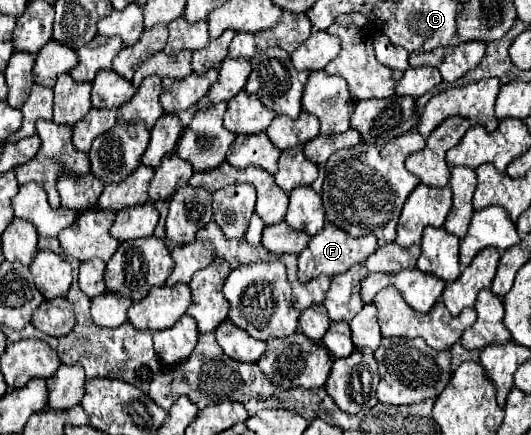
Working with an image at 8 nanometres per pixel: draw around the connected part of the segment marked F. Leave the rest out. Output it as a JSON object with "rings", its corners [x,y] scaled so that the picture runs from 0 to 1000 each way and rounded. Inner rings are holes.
{"rings":[[[614,506],[614,524],[606,524],[606,533],[599,533],[599,543],[588,543],[584,561],[576,575],[565,579],[561,589],[561,644],[565,648],[584,648],[588,639],[614,630],[614,634],[633,634],[652,625],[659,611],[685,602],[697,584],[708,579],[708,547],[701,538],[693,543],[678,543],[678,547],[663,547],[659,538],[652,538],[640,524],[629,524],[629,515],[621,515]]]}

